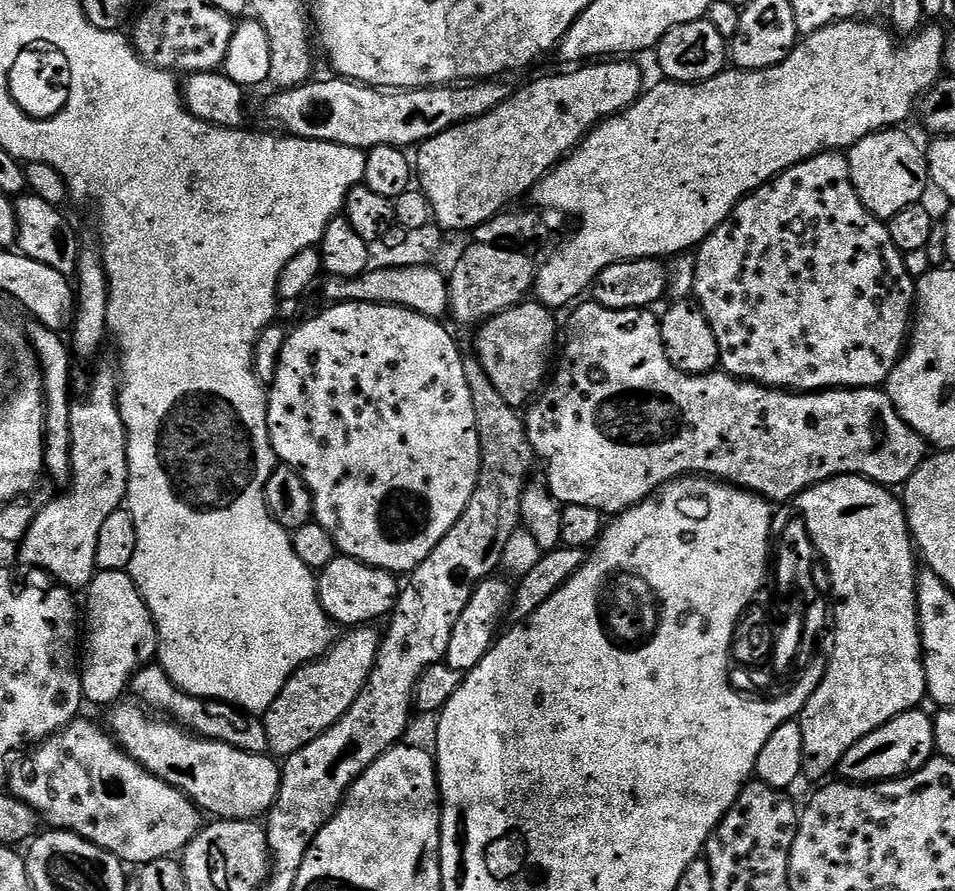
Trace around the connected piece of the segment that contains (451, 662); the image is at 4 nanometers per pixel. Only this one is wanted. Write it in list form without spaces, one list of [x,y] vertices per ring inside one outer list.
[[[493,574],[481,584],[477,584],[470,602],[466,602],[466,610],[462,610],[462,618],[454,622],[454,634],[450,634],[450,646],[446,646],[443,661],[426,669],[416,684],[414,704],[419,711],[421,708],[424,712],[439,713],[446,701],[452,697],[452,691],[460,684],[461,674],[475,670],[478,662],[482,662],[482,658],[491,650],[501,631],[500,623],[503,622],[504,616],[506,620],[512,607],[514,588],[511,583],[508,585],[503,578],[505,579],[503,575]]]

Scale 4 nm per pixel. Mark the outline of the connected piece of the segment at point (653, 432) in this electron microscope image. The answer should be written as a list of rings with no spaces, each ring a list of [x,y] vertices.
[[[595,302],[584,303],[577,303],[571,309],[573,312],[568,320],[568,333],[565,336],[563,333],[562,336],[564,353],[560,356],[560,365],[557,366],[556,373],[551,373],[543,391],[531,401],[527,409],[528,416],[526,412],[523,417],[532,455],[539,463],[540,460],[544,463],[544,476],[548,479],[546,487],[552,493],[553,499],[559,501],[561,505],[590,506],[601,514],[609,514],[608,512],[619,514],[635,504],[642,503],[646,497],[657,492],[663,484],[690,475],[711,478],[738,488],[745,488],[747,492],[755,492],[769,502],[777,502],[776,500],[792,502],[807,488],[812,488],[835,476],[865,476],[876,484],[903,486],[926,458],[926,451],[924,452],[926,442],[900,417],[887,391],[880,388],[842,388],[826,392],[789,392],[754,384],[750,380],[737,380],[735,376],[729,376],[723,370],[705,372],[703,376],[688,376],[677,370],[670,362],[666,354],[666,346],[662,342],[660,321],[655,311],[643,308],[610,310]]]

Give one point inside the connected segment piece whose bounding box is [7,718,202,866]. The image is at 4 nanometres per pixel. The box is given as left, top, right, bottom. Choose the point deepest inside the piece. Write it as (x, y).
(80, 780)

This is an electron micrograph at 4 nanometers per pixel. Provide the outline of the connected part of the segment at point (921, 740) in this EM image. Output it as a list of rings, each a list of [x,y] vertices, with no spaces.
[[[917,710],[895,716],[893,720],[850,746],[850,750],[846,750],[838,765],[839,779],[850,784],[882,784],[886,780],[899,780],[902,776],[917,772],[933,759],[936,752],[932,722],[932,718]]]

